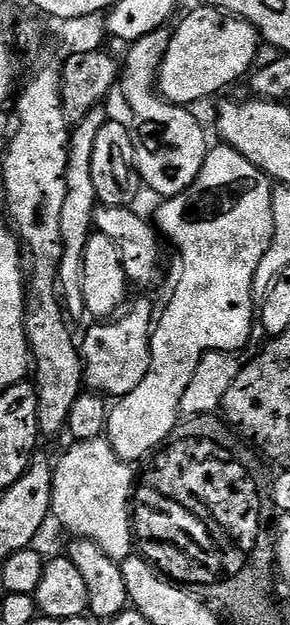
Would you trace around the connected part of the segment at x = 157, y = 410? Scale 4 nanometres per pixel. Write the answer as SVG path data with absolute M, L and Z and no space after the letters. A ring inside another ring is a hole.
M226 144L218 145L212 145L208 149L205 160L201 164L201 172L197 172L193 184L189 184L189 188L185 192L175 194L171 198L160 201L159 211L156 212L155 218L153 217L153 222L157 227L158 233L166 241L168 238L179 249L179 254L183 257L183 267L179 270L179 279L175 282L175 291L172 292L171 299L167 302L167 307L161 310L151 331L151 363L149 364L149 372L145 376L145 380L141 380L141 384L137 384L137 388L133 388L133 392L129 392L125 397L118 399L110 407L107 416L107 433L105 438L111 443L112 448L115 449L116 456L128 464L135 464L140 460L146 459L153 448L163 445L163 442L166 441L175 426L181 421L179 405L189 388L189 380L193 380L193 376L197 372L197 368L201 364L203 357L211 350L243 352L243 349L247 346L247 341L251 338L251 329L254 326L256 329L257 326L257 302L255 299L255 289L253 288L253 276L257 272L257 264L261 264L261 256L265 256L265 252L269 252L269 244L273 240L273 212L271 211L273 182L267 175L262 174L248 158L241 156L241 152L237 152L233 147Z

